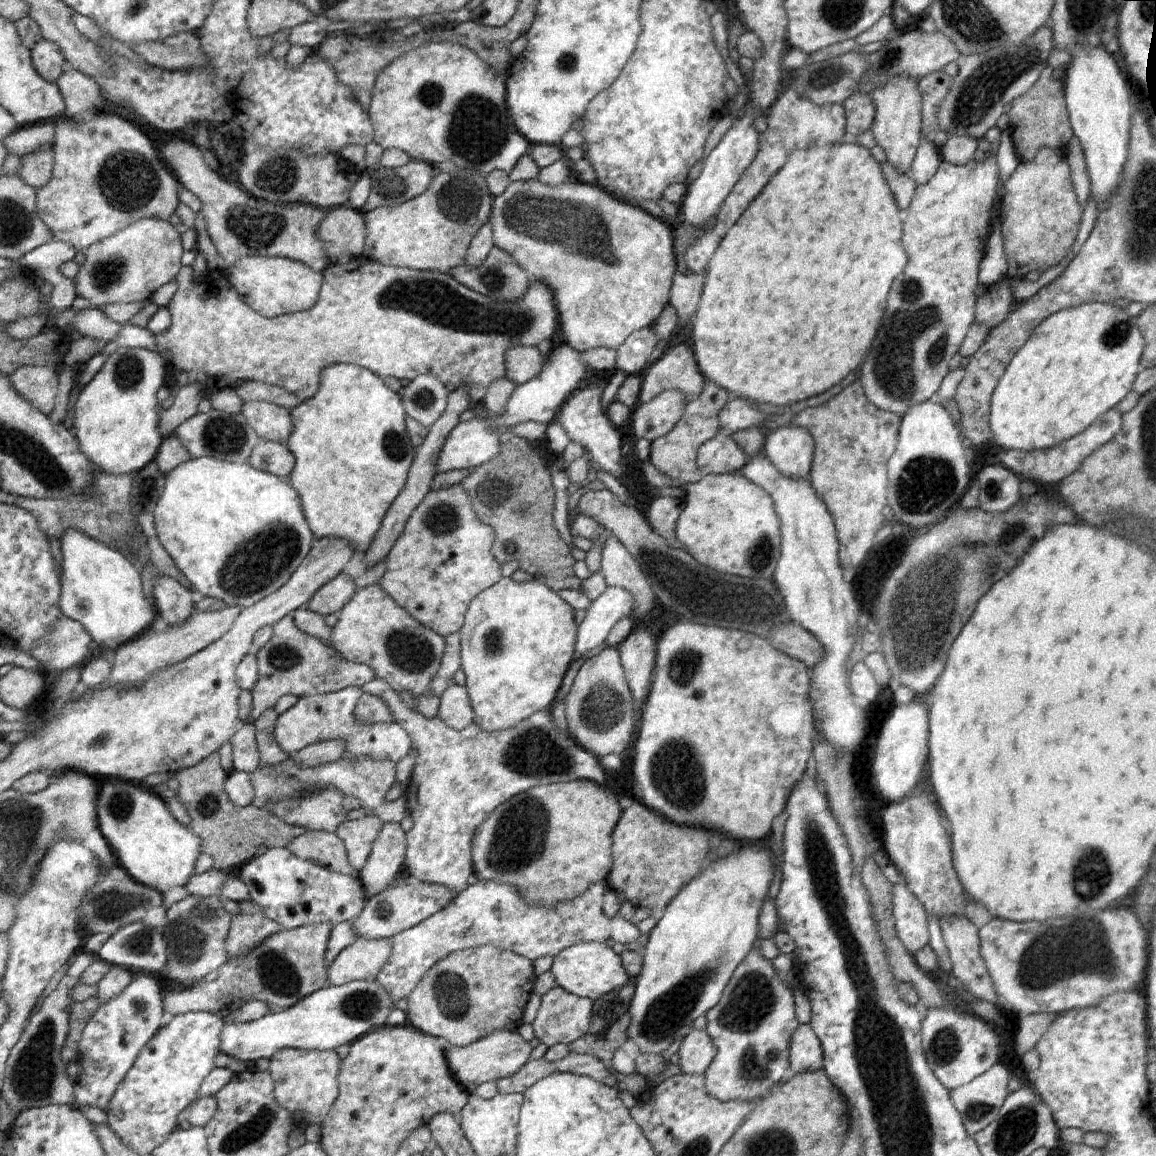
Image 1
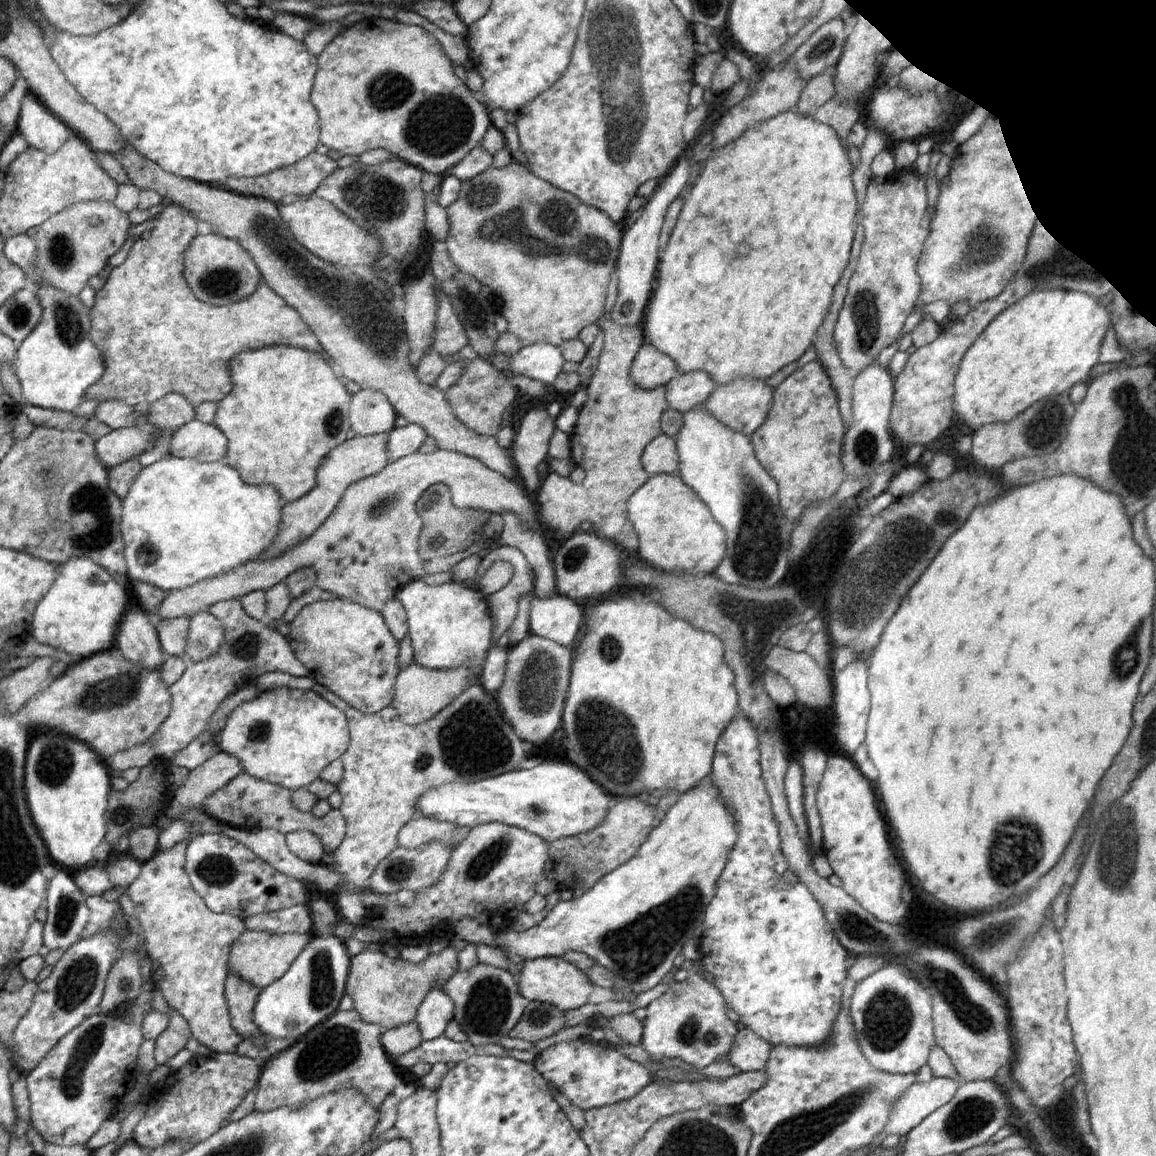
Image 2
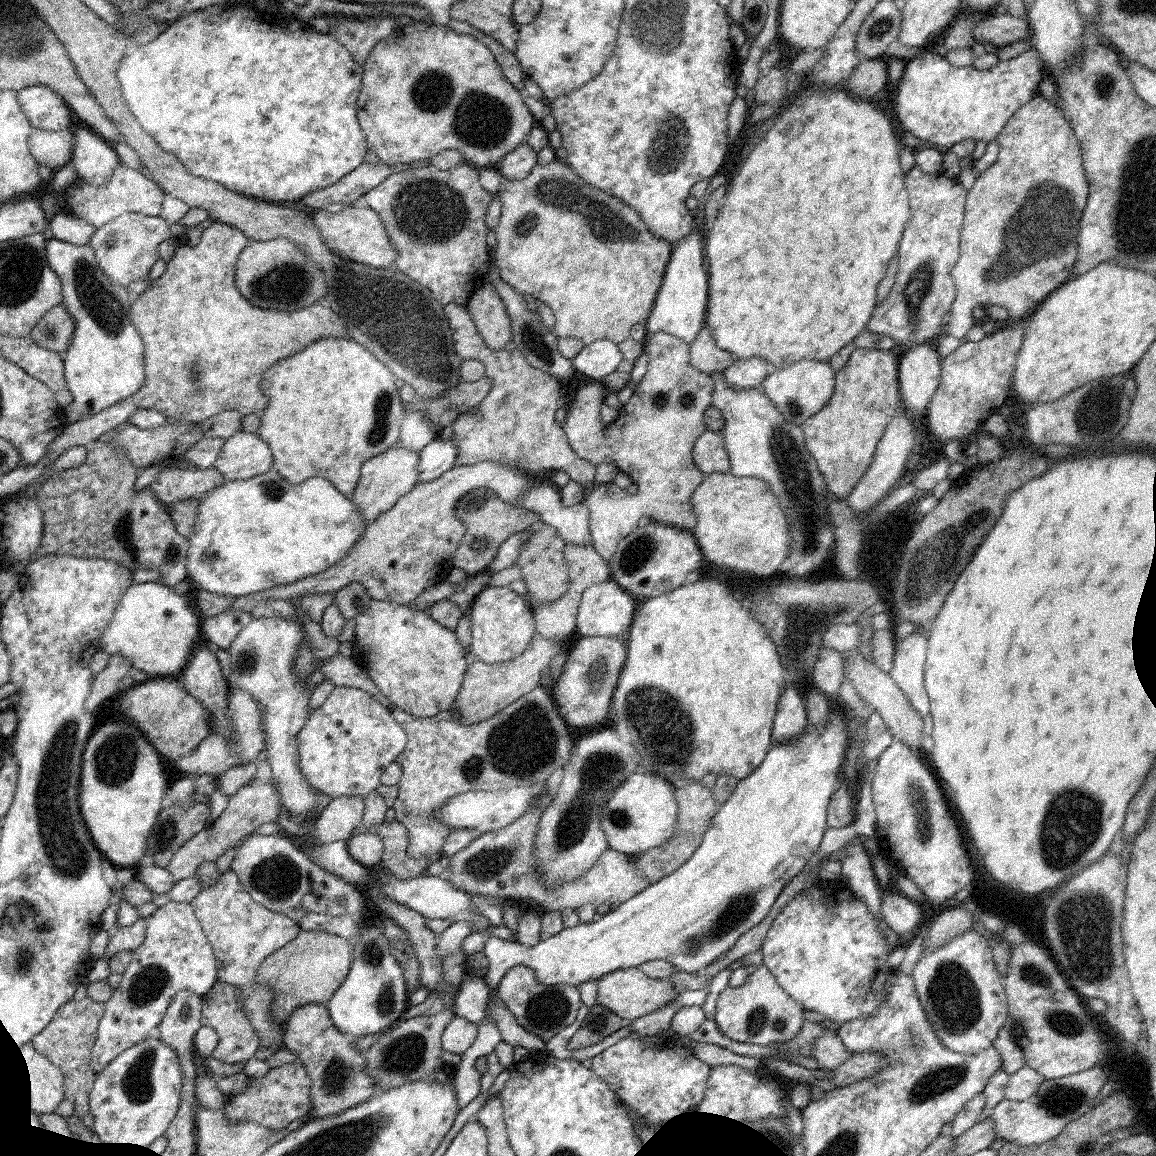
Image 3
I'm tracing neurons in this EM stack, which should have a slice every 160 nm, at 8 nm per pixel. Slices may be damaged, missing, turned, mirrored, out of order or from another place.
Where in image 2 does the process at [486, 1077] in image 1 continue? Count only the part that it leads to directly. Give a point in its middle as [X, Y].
[397, 1041]

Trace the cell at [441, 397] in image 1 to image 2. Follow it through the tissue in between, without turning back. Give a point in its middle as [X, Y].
[371, 414]

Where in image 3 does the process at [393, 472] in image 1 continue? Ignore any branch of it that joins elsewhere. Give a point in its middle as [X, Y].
[331, 409]

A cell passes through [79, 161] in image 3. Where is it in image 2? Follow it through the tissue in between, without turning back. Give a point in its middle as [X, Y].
[41, 129]

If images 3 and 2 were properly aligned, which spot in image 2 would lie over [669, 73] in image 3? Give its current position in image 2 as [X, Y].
[623, 72]

